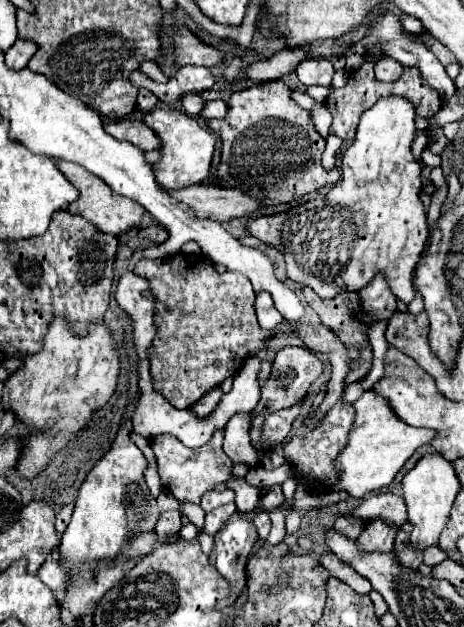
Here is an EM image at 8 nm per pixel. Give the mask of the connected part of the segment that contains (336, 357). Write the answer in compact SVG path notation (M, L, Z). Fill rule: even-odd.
M324 324L318 326L298 326L296 334L302 338L302 342L314 350L314 352L322 352L328 356L330 360L330 368L332 368L332 378L328 382L328 392L324 402L320 404L316 416L324 416L326 410L330 410L344 394L344 384L346 384L346 376L352 372L352 364L360 360L360 352L358 348L344 344L334 330L326 328Z

